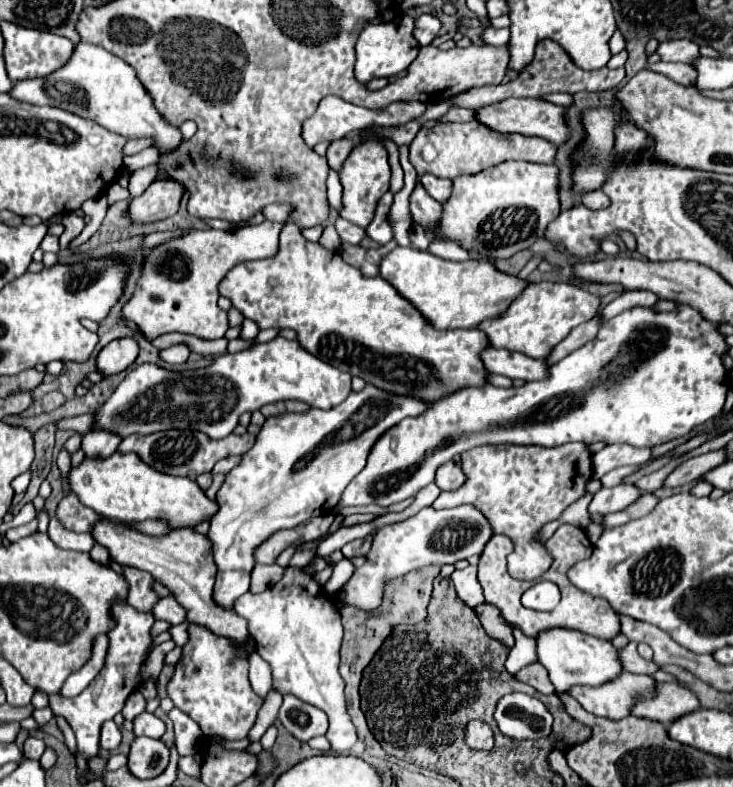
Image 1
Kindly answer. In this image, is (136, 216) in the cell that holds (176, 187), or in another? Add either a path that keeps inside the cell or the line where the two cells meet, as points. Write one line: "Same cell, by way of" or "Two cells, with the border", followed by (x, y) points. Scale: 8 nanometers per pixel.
Same cell, by way of (155, 196)

